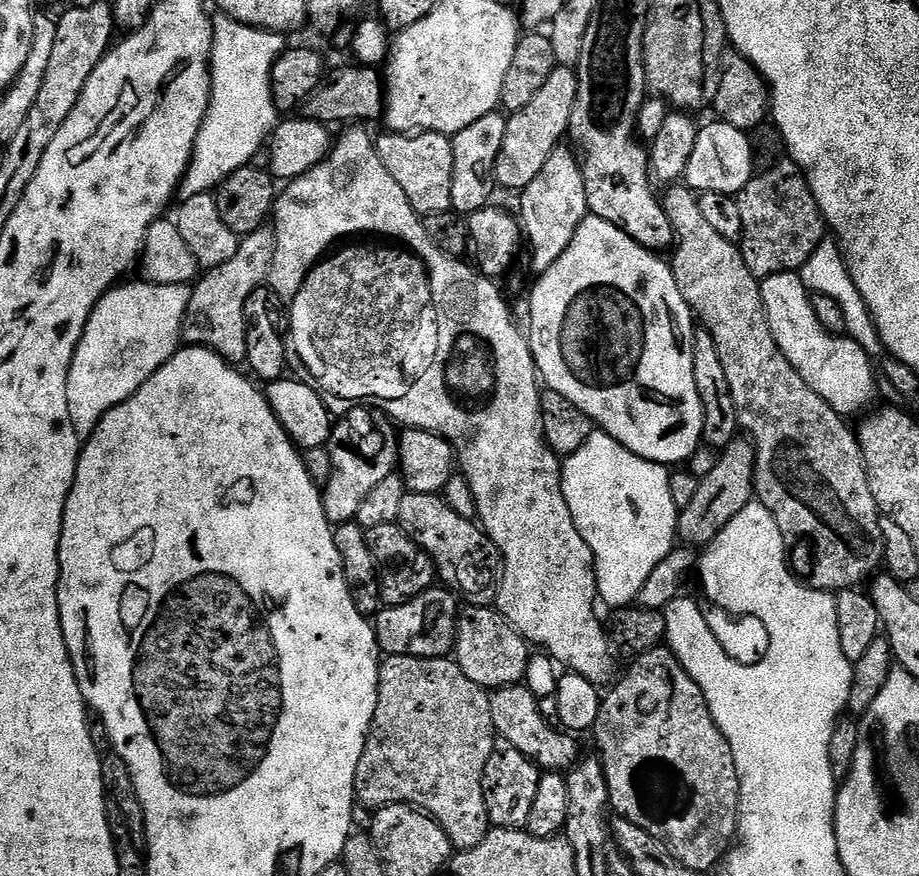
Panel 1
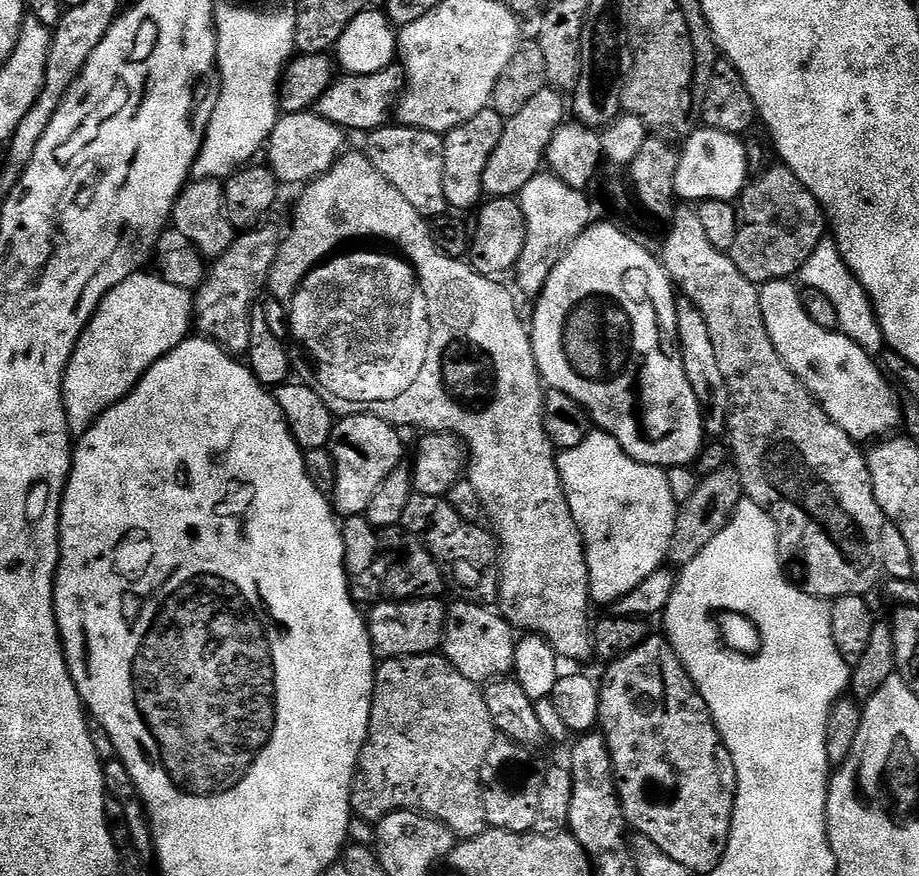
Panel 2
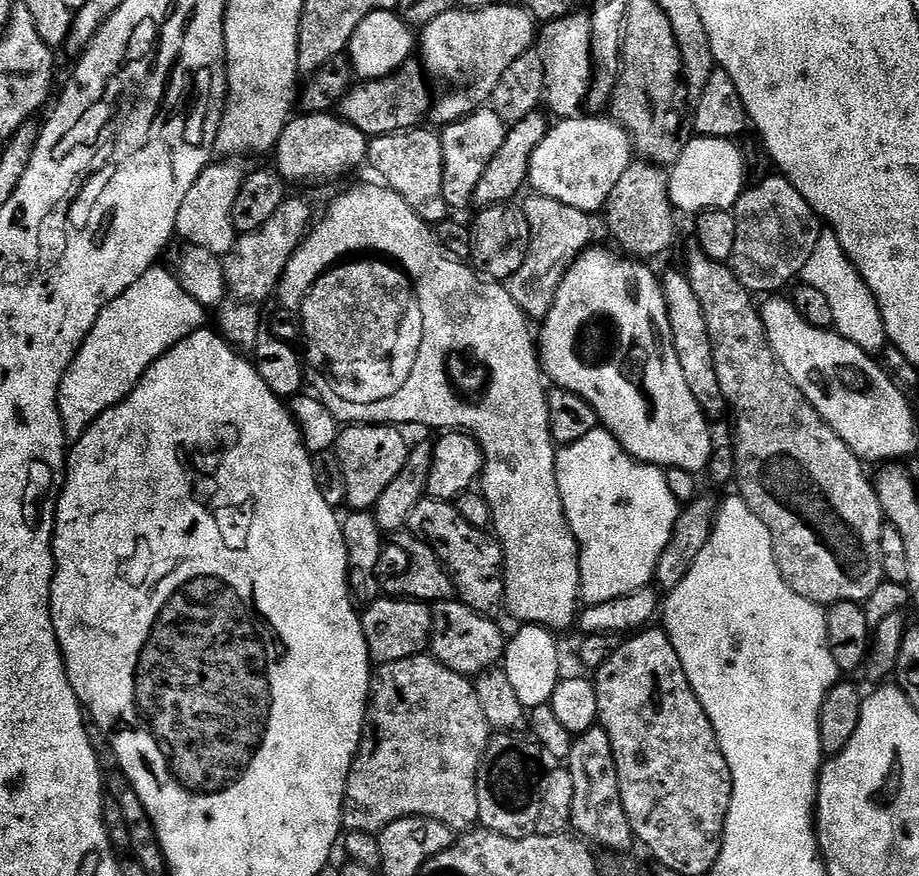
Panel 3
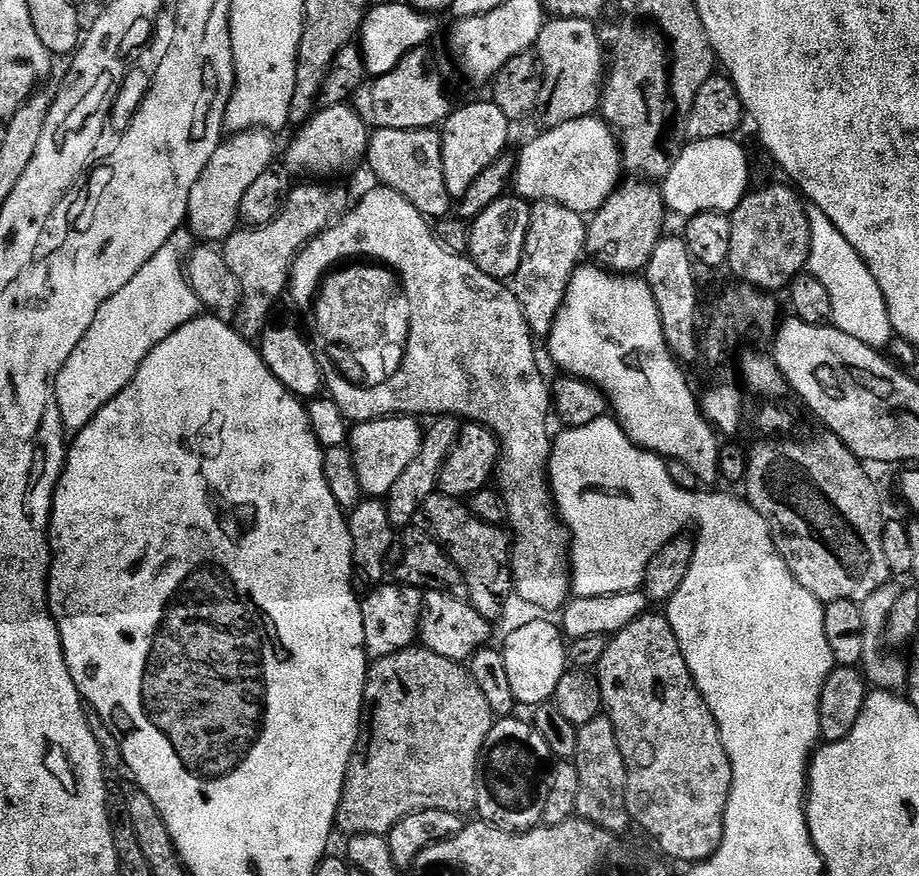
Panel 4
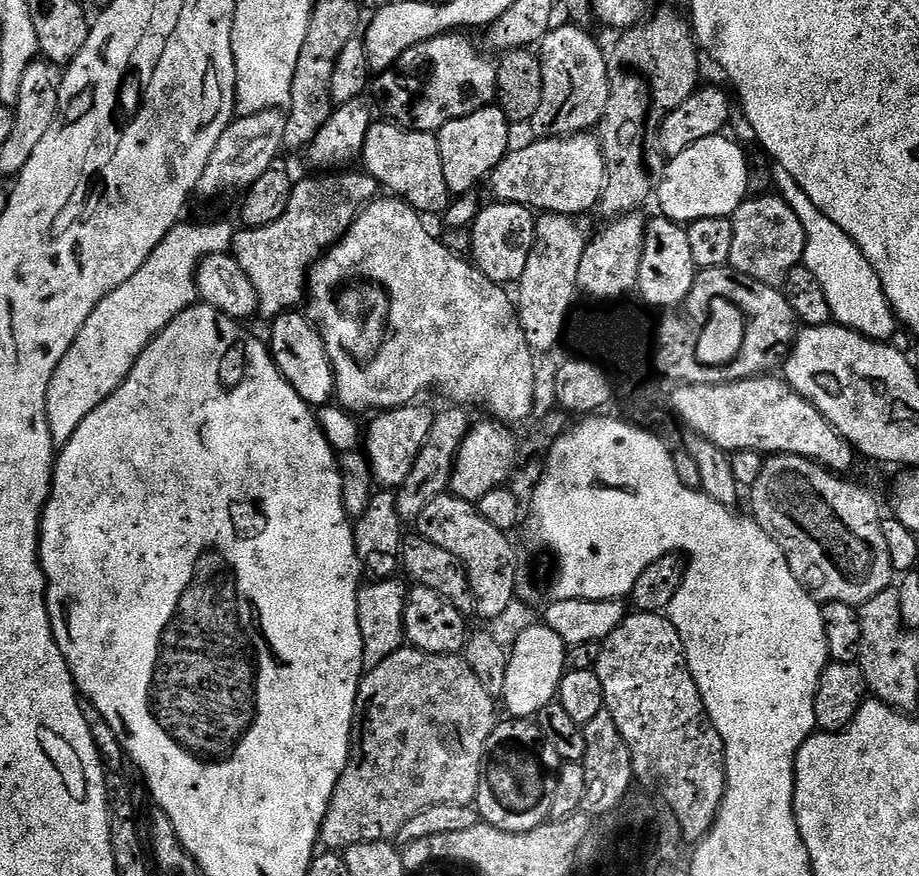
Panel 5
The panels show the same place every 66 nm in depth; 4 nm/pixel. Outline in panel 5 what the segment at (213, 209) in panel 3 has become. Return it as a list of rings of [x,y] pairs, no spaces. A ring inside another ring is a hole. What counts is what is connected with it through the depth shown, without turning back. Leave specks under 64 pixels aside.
[[[281,109],[264,110],[262,114],[250,114],[233,119],[232,124],[218,138],[218,146],[214,146],[214,154],[210,154],[210,162],[206,162],[206,170],[200,183],[202,192],[208,196],[216,196],[219,192],[232,192],[235,188],[246,190],[270,166],[277,163],[279,152],[285,151],[284,135],[286,134],[286,115]]]

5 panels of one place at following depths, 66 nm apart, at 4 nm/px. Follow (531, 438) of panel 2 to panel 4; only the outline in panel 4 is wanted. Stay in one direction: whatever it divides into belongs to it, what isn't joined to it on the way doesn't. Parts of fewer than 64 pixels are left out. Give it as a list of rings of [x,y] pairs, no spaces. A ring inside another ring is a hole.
[[[376,186],[376,189],[373,192],[368,192],[364,197],[360,200],[360,205],[353,207],[351,210],[344,213],[343,216],[340,217],[339,220],[333,223],[332,227],[325,230],[325,232],[321,236],[315,236],[308,244],[305,246],[303,251],[300,252],[298,258],[294,266],[292,267],[292,279],[288,282],[288,292],[290,293],[290,297],[292,296],[292,300],[297,304],[300,308],[308,308],[311,309],[313,305],[316,303],[316,297],[320,295],[320,285],[324,282],[324,277],[328,275],[329,272],[333,271],[337,266],[343,265],[345,262],[356,262],[361,258],[367,258],[372,262],[379,262],[381,265],[387,266],[392,269],[393,272],[396,273],[400,278],[401,284],[404,285],[404,293],[408,296],[408,302],[412,305],[414,309],[414,315],[412,317],[412,321],[410,322],[410,334],[408,335],[408,345],[406,346],[406,350],[404,351],[404,362],[400,366],[399,372],[396,375],[391,376],[387,382],[384,384],[374,384],[371,386],[361,386],[356,384],[353,380],[348,380],[345,376],[339,374],[332,374],[327,377],[326,380],[326,392],[330,399],[337,404],[338,407],[342,410],[342,414],[344,415],[344,419],[349,422],[355,422],[356,424],[364,424],[368,420],[385,420],[387,416],[410,416],[413,418],[425,418],[424,416],[428,416],[427,418],[435,418],[438,416],[454,416],[459,418],[464,422],[471,422],[474,424],[481,424],[483,428],[488,428],[492,433],[496,436],[497,440],[500,442],[500,459],[498,461],[498,480],[500,476],[500,489],[498,489],[499,495],[502,497],[502,503],[504,505],[504,511],[506,513],[506,524],[508,520],[507,527],[510,529],[510,536],[512,539],[512,587],[514,589],[515,595],[517,597],[521,596],[522,599],[525,600],[526,603],[529,604],[532,608],[541,608],[541,613],[544,614],[552,614],[548,612],[553,612],[553,614],[559,613],[561,609],[563,609],[564,605],[568,603],[570,597],[573,595],[572,591],[572,570],[570,567],[570,537],[568,534],[568,529],[556,507],[556,501],[552,495],[552,485],[548,479],[548,459],[552,456],[552,441],[553,437],[551,435],[548,436],[548,416],[550,420],[550,413],[553,411],[552,407],[552,393],[550,391],[549,381],[546,379],[544,381],[544,376],[540,373],[540,364],[536,361],[536,344],[537,341],[534,339],[534,335],[530,326],[527,324],[526,318],[523,316],[523,308],[519,305],[518,298],[512,293],[511,287],[507,283],[495,280],[494,278],[490,278],[486,274],[482,274],[482,270],[478,270],[478,266],[472,263],[471,259],[468,256],[459,256],[458,254],[450,254],[445,248],[443,248],[440,243],[436,241],[436,233],[434,231],[433,225],[429,223],[429,221],[416,209],[410,201],[406,198],[402,198],[402,194],[398,194],[395,192],[393,188],[385,188],[383,186]]]

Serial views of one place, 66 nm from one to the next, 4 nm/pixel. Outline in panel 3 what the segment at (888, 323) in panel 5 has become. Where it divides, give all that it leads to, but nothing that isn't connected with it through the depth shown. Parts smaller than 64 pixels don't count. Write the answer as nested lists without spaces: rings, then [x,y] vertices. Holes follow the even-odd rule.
[[[821,231],[814,246],[814,254],[810,254],[810,262],[806,262],[804,267],[802,280],[805,280],[814,291],[824,295],[824,300],[832,311],[832,320],[840,331],[837,333],[843,339],[849,340],[854,346],[869,354],[877,354],[876,352],[886,348],[880,307],[876,305],[876,299],[873,298],[872,291],[865,286],[858,269],[848,261],[848,255],[842,250],[832,231]]]

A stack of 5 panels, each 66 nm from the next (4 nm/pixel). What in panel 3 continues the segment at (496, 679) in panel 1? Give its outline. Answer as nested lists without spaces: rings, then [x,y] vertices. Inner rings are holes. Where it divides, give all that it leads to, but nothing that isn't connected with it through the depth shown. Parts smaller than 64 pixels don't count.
[[[459,599],[439,601],[432,608],[430,652],[447,668],[469,678],[475,678],[501,663],[505,653],[506,635],[488,614],[467,608]]]

